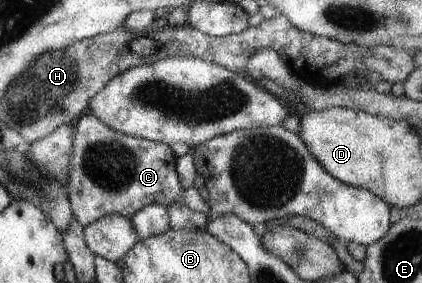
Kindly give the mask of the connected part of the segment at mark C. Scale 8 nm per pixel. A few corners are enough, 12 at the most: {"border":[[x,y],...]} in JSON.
{"border":[[90,112],[73,124],[67,190],[84,228],[110,213],[176,203],[169,144],[122,134]]}

